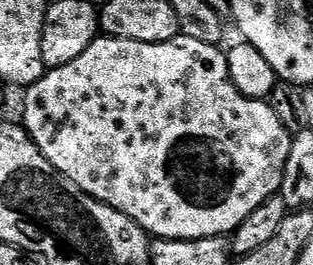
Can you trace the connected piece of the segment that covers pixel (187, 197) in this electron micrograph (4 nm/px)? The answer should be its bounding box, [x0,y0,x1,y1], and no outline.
[23,34,294,240]

